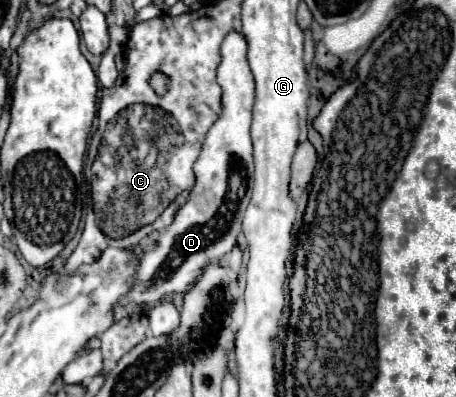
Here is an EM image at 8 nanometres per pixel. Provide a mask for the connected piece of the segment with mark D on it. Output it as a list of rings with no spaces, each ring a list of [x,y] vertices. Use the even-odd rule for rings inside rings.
[[[230,31],[220,47],[222,61],[216,73],[218,85],[222,87],[222,111],[218,121],[208,131],[202,153],[194,163],[196,185],[186,205],[176,213],[172,225],[158,233],[156,249],[142,253],[136,285],[128,293],[130,301],[144,309],[172,293],[186,293],[200,277],[202,267],[226,255],[238,241],[242,217],[250,203],[254,183],[250,123],[256,99],[256,83],[246,53],[246,37],[238,31]]]

